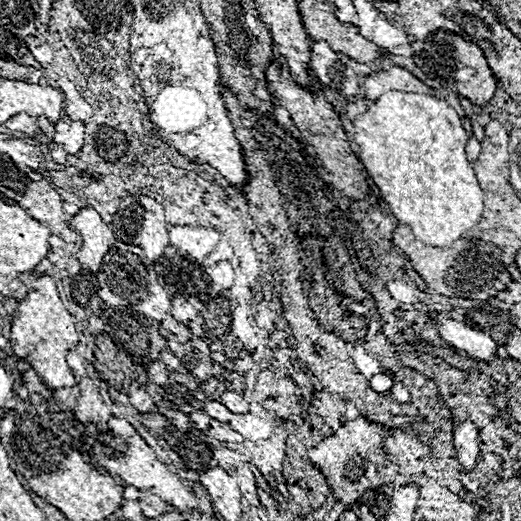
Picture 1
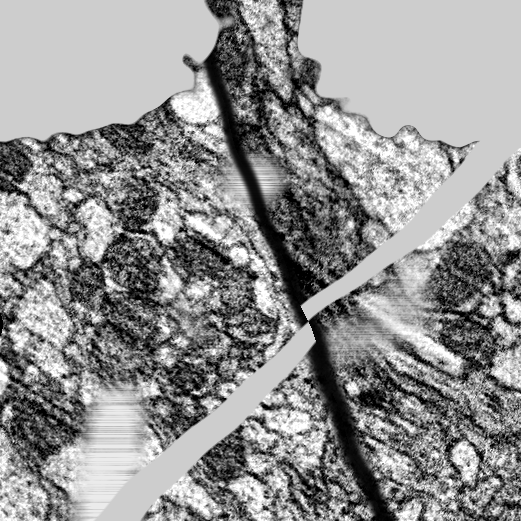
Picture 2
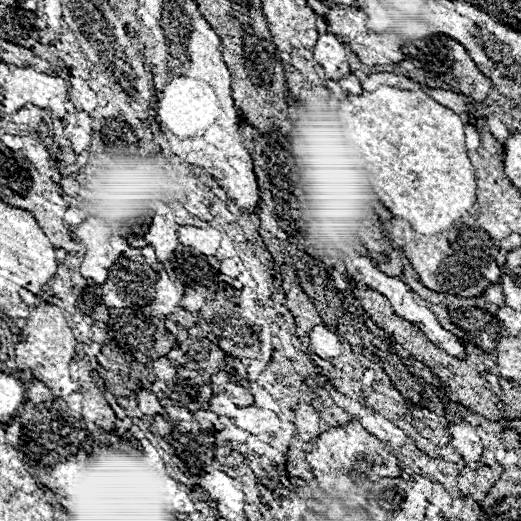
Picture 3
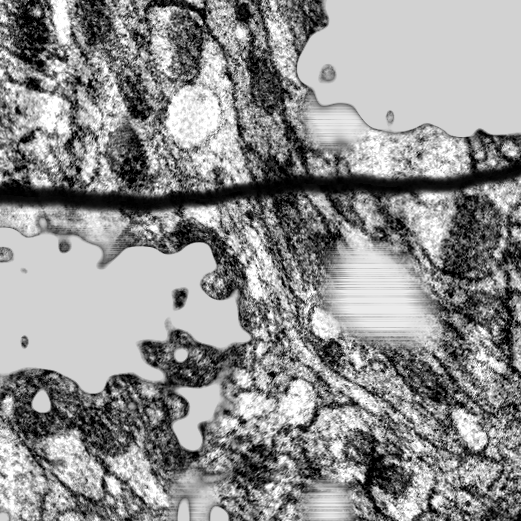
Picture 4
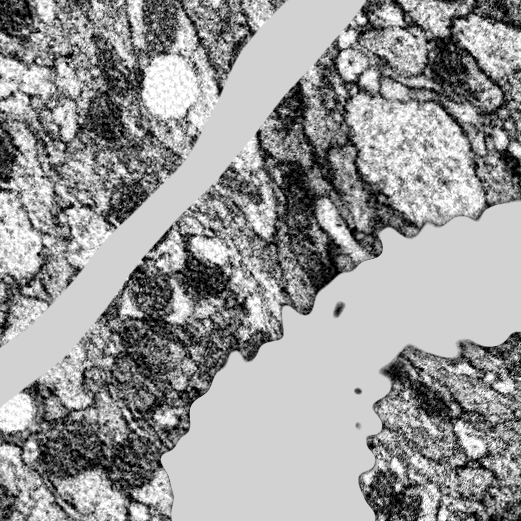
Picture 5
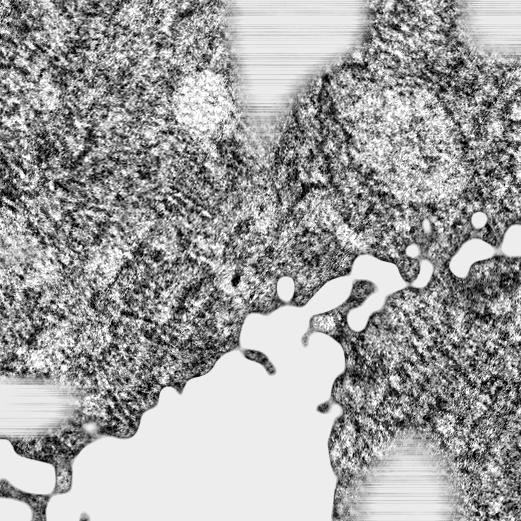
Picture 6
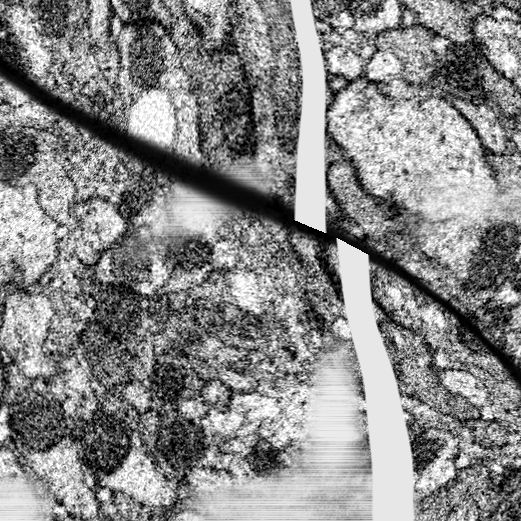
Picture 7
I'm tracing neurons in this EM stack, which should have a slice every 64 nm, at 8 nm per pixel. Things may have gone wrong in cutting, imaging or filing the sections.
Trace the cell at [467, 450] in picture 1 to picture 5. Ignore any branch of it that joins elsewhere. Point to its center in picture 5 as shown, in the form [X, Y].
[471, 442]

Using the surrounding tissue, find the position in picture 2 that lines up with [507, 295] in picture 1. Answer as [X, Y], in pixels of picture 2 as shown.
[487, 310]

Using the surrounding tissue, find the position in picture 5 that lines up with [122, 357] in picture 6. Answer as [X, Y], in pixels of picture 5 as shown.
[136, 363]

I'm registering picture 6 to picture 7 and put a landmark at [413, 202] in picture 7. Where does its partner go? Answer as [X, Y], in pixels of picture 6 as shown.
[392, 183]

